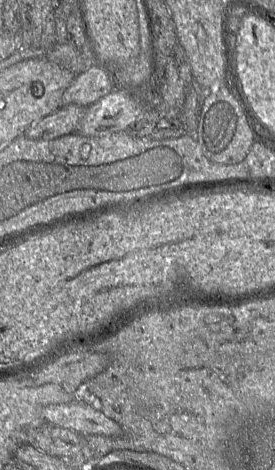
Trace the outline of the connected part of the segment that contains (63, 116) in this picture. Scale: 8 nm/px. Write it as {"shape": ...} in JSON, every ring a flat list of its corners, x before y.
{"shape":[[77,104,61,106,30,126,23,135,30,139,51,140,76,131,86,108]]}

